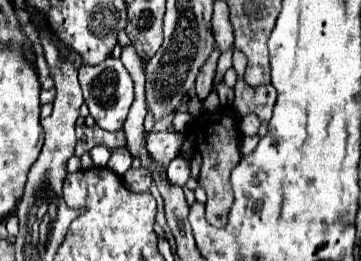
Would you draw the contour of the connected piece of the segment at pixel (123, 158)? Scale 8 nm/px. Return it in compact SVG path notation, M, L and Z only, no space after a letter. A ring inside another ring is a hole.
M121 147L121 149L115 149L115 151L113 151L107 167L109 167L111 171L115 171L117 175L123 175L123 173L131 167L131 163L133 163L133 157L127 153L127 147Z

